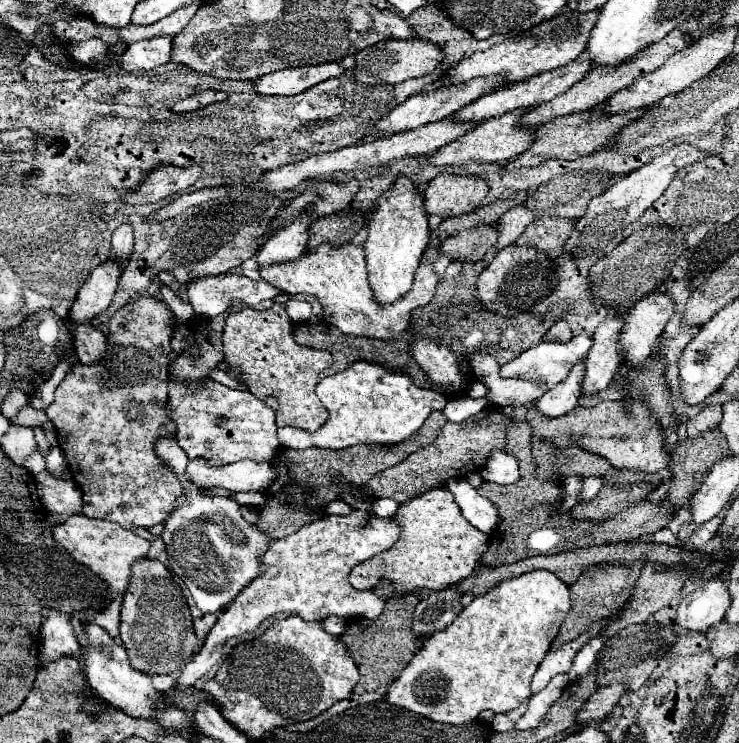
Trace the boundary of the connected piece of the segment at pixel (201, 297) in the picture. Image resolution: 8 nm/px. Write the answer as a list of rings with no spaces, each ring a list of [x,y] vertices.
[[[216,275],[216,277],[204,277],[196,279],[188,285],[188,297],[196,311],[196,315],[204,319],[212,319],[216,315],[222,315],[226,311],[239,311],[244,307],[258,305],[264,299],[274,299],[280,291],[276,291],[274,285],[268,285],[266,281],[252,281],[244,275]]]

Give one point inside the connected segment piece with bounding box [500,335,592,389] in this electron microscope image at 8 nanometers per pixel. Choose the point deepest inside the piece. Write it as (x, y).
(550, 362)

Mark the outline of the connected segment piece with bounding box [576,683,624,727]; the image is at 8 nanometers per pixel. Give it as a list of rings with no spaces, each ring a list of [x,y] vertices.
[[[620,683],[598,689],[594,697],[590,697],[588,703],[576,713],[576,723],[584,727],[588,721],[602,721],[612,711],[612,707],[620,701],[622,693],[624,693],[624,685]]]

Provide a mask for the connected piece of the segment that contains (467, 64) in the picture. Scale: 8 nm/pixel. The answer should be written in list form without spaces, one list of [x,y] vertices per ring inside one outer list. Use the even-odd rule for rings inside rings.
[[[564,11],[560,17],[544,21],[540,25],[524,31],[518,37],[504,39],[502,43],[496,43],[494,47],[490,47],[486,51],[476,51],[474,55],[454,63],[450,69],[446,69],[442,73],[442,77],[436,85],[442,89],[442,87],[460,85],[460,83],[470,81],[474,77],[502,77],[502,83],[508,87],[508,85],[526,81],[534,75],[564,67],[564,65],[572,63],[584,51],[584,45],[588,41],[588,33],[590,33],[592,25],[596,23],[596,13],[598,11],[592,11],[592,13]],[[512,57],[518,57],[518,59],[512,59]]]

